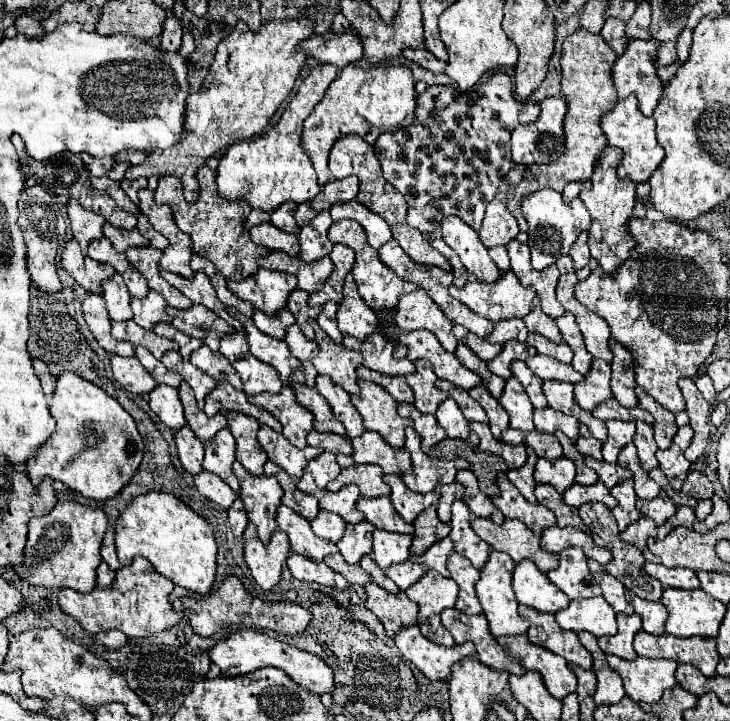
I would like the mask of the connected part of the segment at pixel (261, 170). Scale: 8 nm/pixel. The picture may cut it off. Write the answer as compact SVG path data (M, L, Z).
M318 64L310 70L308 78L300 84L300 90L290 100L282 118L262 136L256 136L246 142L232 144L226 154L220 158L220 166L216 172L216 184L220 196L228 200L244 198L252 208L272 212L282 202L308 202L318 192L316 172L312 168L310 156L302 148L302 122L310 116L314 106L320 102L330 82L336 78L338 68L332 64Z

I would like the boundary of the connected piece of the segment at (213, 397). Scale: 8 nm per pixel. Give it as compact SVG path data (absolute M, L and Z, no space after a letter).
M222 382L218 384L204 400L204 412L208 416L214 416L216 412L220 410L236 410L236 412L242 412L242 414L248 414L252 418L256 418L260 424L266 424L270 428L274 428L276 432L282 432L282 426L276 418L272 418L272 414L268 414L264 408L260 406L254 406L248 402L246 394L232 388L228 382Z

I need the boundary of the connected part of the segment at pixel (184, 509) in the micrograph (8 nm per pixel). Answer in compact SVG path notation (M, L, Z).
M148 492L136 496L116 526L116 554L122 566L128 566L134 556L144 556L158 574L192 592L210 592L216 576L216 552L212 526L172 494Z

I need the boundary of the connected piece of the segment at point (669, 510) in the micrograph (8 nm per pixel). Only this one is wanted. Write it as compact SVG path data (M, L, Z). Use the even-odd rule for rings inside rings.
M660 490L660 494L656 496L656 498L652 498L652 500L636 500L636 508L638 508L638 512L642 512L644 516L648 516L648 518L652 518L658 526L662 524L662 522L666 522L674 512L676 512L676 506L672 504L672 500L664 494L664 490Z

